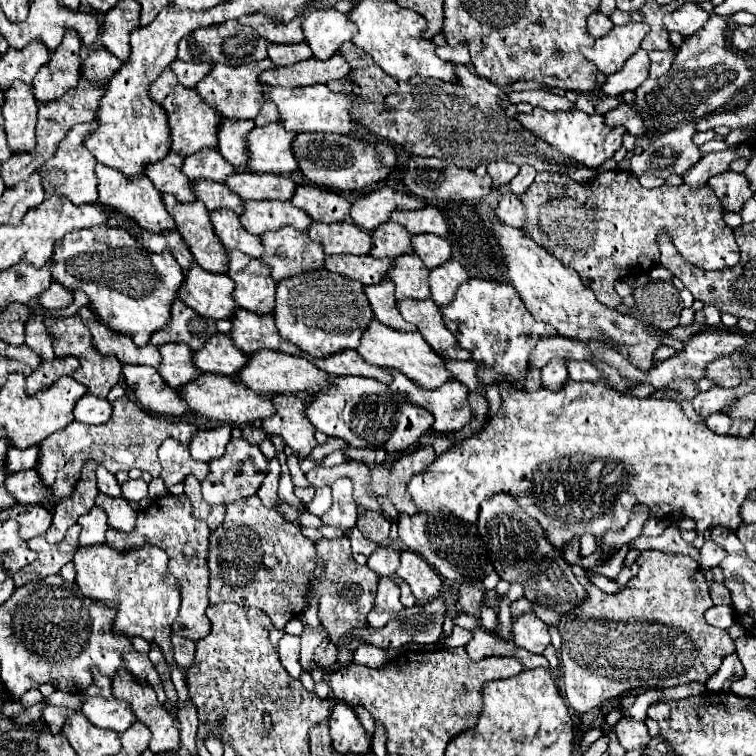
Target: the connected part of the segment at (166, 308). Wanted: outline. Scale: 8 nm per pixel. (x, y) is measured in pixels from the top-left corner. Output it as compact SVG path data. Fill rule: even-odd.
M107 224L69 232L59 240L53 252L51 272L65 288L83 290L89 296L93 314L109 328L131 336L137 346L145 346L153 332L167 328L171 304L185 280L171 252L155 254L127 230L109 228Z

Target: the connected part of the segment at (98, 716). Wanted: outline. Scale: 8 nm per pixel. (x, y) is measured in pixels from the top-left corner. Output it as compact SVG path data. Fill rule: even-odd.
M91 696L83 702L81 712L97 728L109 728L115 732L125 732L133 722L137 722L137 716L133 714L131 706L123 700L115 700L113 696L109 698Z

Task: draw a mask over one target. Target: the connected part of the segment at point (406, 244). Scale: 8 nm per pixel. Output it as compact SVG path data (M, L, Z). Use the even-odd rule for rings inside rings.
M397 222L381 224L381 228L375 228L373 232L373 248L371 256L375 258L397 258L401 254L411 254L411 234Z

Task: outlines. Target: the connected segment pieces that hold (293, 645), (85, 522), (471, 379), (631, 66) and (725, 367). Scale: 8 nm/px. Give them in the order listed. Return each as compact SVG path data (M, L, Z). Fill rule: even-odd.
M285 634L279 640L279 662L289 672L291 678L299 678L303 668L299 664L299 638L295 635Z
M91 508L85 516L79 518L81 524L81 536L79 544L81 546L93 546L93 544L103 544L105 542L105 532L107 532L107 514L101 508Z
M447 360L449 364L449 372L453 372L455 380L461 380L463 384L467 384L467 388L471 392L477 392L479 396L485 396L485 384L477 378L477 366L473 360L469 362L459 362L459 360Z
M637 50L627 64L623 64L621 72L615 72L607 78L607 82L601 86L601 92L605 96L621 96L627 90L639 88L649 76L649 56L643 50Z
M721 356L709 362L707 378L711 378L717 386L723 388L735 388L741 382L741 374L729 356Z

